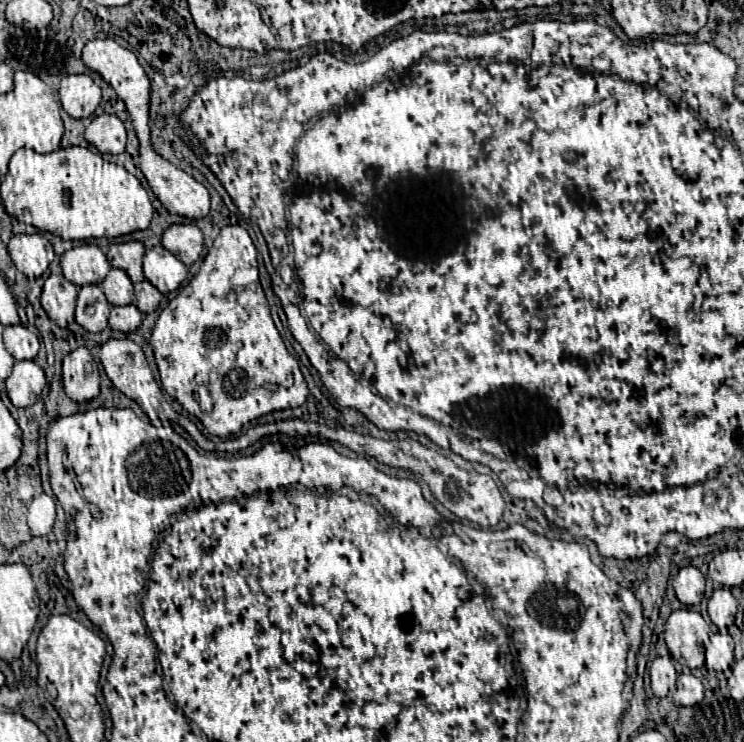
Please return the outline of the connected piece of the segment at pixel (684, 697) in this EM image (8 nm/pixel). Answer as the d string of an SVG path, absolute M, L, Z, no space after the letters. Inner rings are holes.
M679 675L676 682L676 691L673 693L673 703L691 707L701 703L703 699L703 683L695 675Z

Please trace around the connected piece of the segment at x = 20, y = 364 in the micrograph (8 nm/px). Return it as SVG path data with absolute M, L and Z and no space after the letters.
M34 360L15 361L13 373L5 379L7 395L15 407L31 407L45 383L45 373Z

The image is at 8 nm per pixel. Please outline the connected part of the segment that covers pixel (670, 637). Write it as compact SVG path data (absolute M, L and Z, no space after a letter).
M677 609L669 615L665 623L665 643L671 657L683 667L695 669L705 663L705 641L709 625L697 611Z

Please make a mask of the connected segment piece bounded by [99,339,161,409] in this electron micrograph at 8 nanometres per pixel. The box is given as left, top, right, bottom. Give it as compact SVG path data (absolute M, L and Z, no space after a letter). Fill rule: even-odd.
M109 339L99 351L101 365L113 385L133 399L141 409L143 403L153 403L153 395L161 395L153 379L145 353L131 339Z

